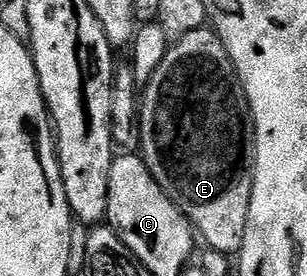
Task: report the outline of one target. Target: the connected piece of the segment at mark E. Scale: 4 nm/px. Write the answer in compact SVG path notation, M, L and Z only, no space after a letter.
M208 26L195 29L172 40L169 52L159 61L159 69L143 91L141 109L140 154L155 181L193 224L198 236L205 238L206 248L233 257L243 245L249 206L253 196L254 152L247 130L245 90L237 79L231 57L216 31Z

